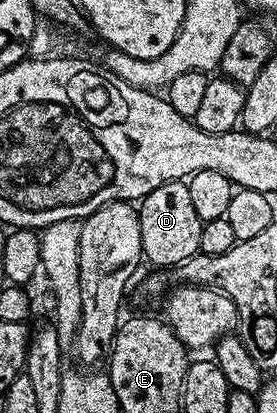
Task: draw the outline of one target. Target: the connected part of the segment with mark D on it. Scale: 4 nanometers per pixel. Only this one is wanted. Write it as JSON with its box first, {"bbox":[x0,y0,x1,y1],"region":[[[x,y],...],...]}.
{"bbox":[139,181,202,267],"region":[[[185,181],[163,183],[163,187],[155,187],[151,195],[143,198],[139,205],[141,214],[141,252],[144,260],[153,265],[173,265],[180,267],[184,261],[191,259],[199,252],[199,235],[202,222],[199,215],[195,215],[195,206],[191,204],[191,191]]]}

